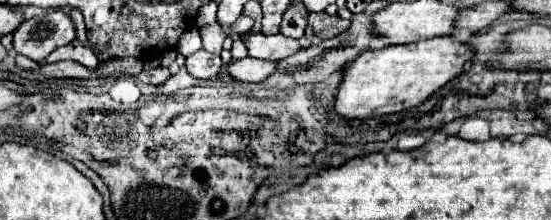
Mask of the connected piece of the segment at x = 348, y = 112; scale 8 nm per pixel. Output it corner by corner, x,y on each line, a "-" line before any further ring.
439,36
407,46
387,46
381,50
359,54
345,68
345,78
339,86
335,110
345,118
371,118
401,112
423,104
431,94
459,76
465,62
473,60
473,46

